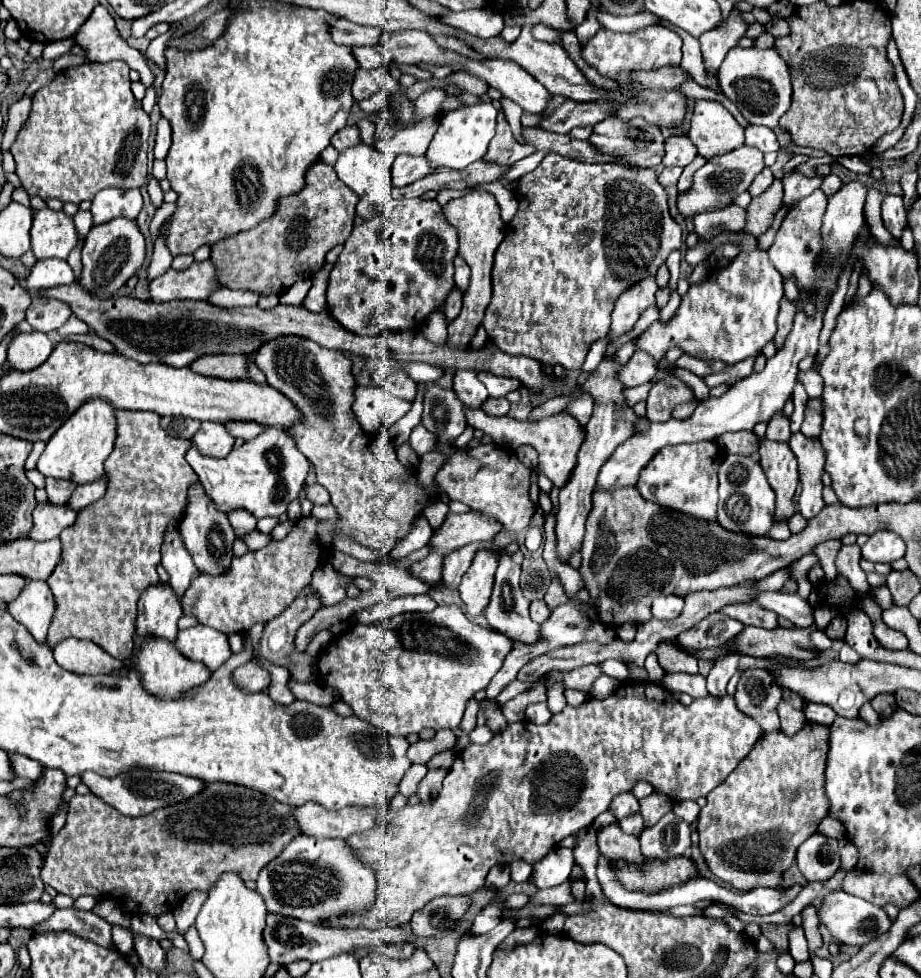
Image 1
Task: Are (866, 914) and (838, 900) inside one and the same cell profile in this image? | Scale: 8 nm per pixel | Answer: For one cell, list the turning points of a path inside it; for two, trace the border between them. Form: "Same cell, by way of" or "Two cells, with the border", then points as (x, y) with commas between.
Same cell, by way of (853, 901)

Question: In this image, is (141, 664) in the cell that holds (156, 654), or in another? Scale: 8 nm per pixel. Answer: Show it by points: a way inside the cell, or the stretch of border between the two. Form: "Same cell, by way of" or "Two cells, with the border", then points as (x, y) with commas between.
Same cell, by way of (148, 657)

